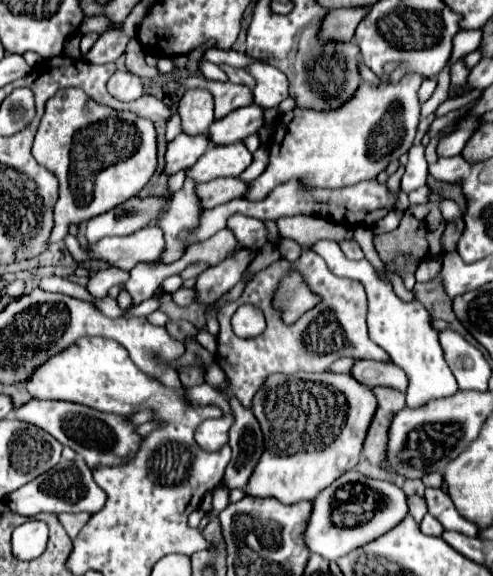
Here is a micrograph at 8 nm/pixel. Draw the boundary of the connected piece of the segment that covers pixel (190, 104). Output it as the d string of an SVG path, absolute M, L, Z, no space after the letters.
M188 89L178 103L182 117L182 131L188 135L206 133L214 121L212 93L206 89Z

